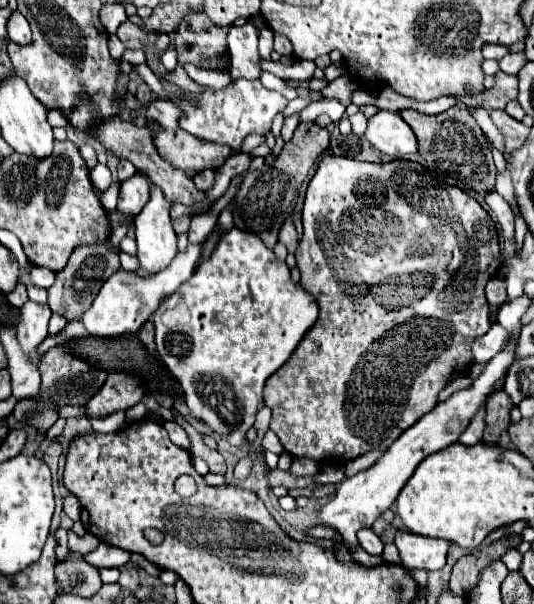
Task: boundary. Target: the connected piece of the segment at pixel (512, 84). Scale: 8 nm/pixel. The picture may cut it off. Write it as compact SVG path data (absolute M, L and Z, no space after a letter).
M497 71L495 73L495 85L491 89L481 91L475 97L463 95L456 95L455 97L468 108L483 107L487 111L491 111L491 109L505 109L507 101L517 97L517 77Z

